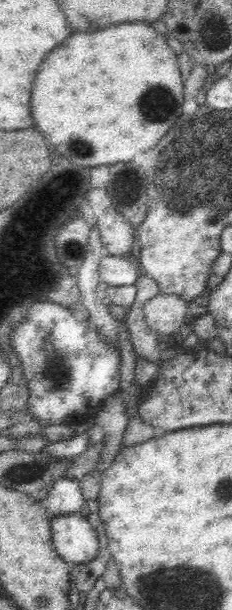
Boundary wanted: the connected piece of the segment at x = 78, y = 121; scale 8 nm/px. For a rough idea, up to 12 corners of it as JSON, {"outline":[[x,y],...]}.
{"outline":[[149,24],[73,32],[43,58],[33,126],[87,166],[129,162],[182,113]]}

